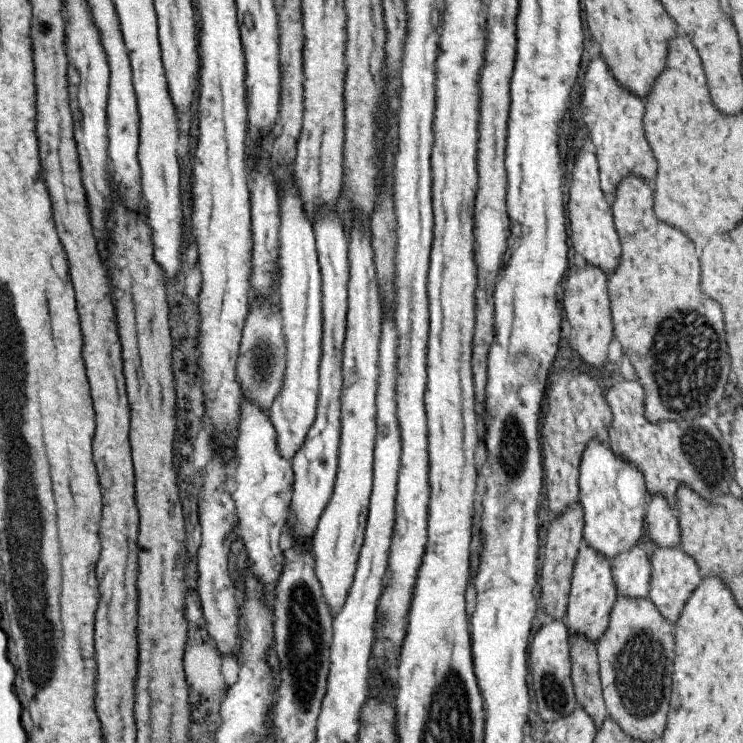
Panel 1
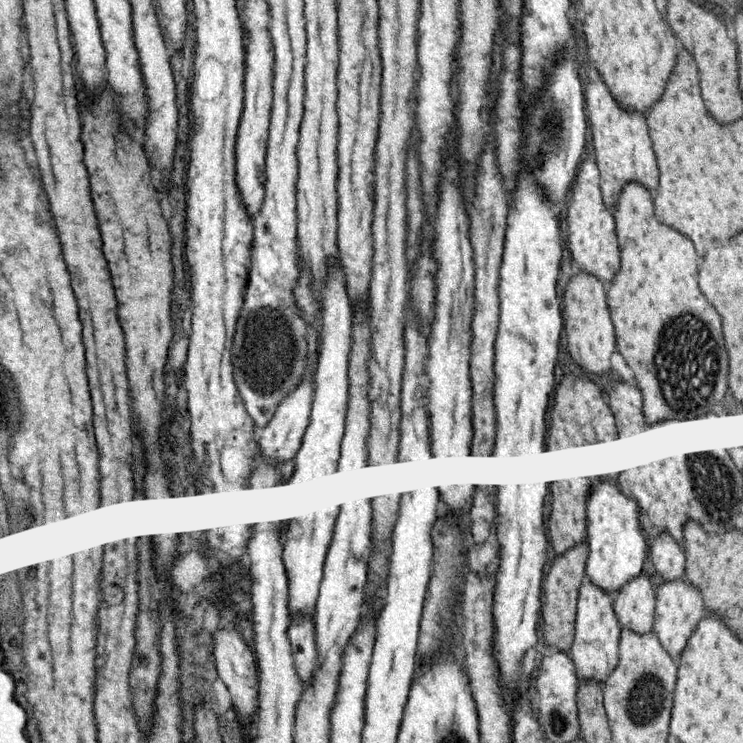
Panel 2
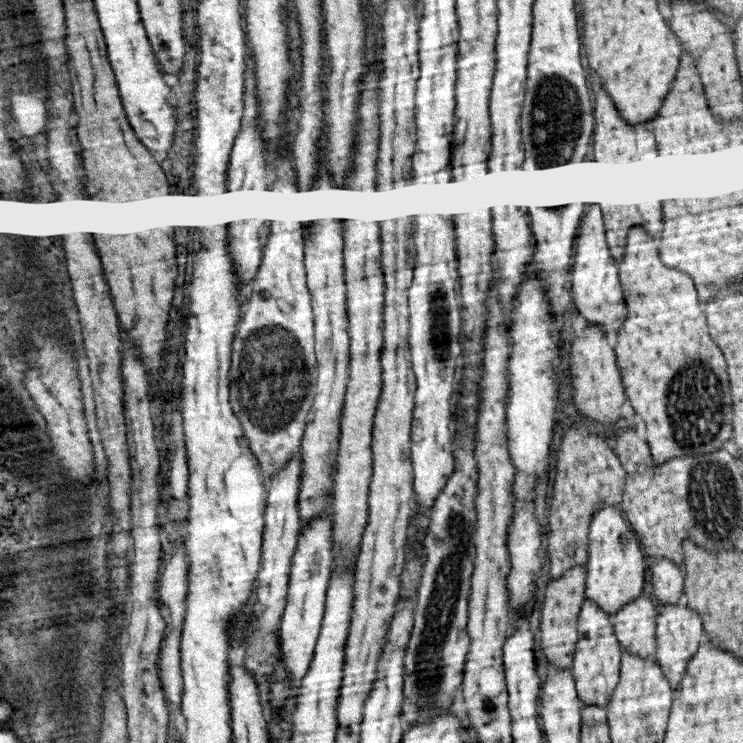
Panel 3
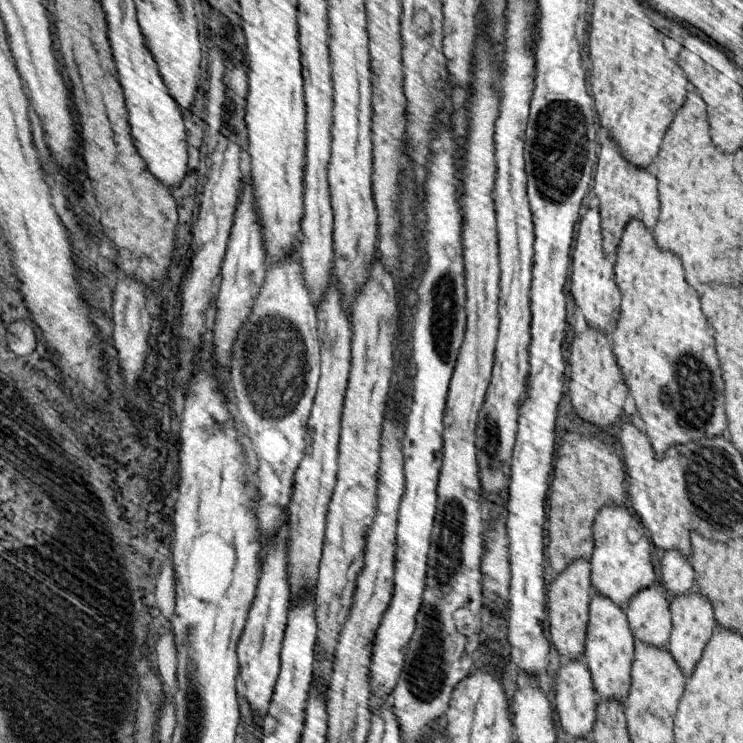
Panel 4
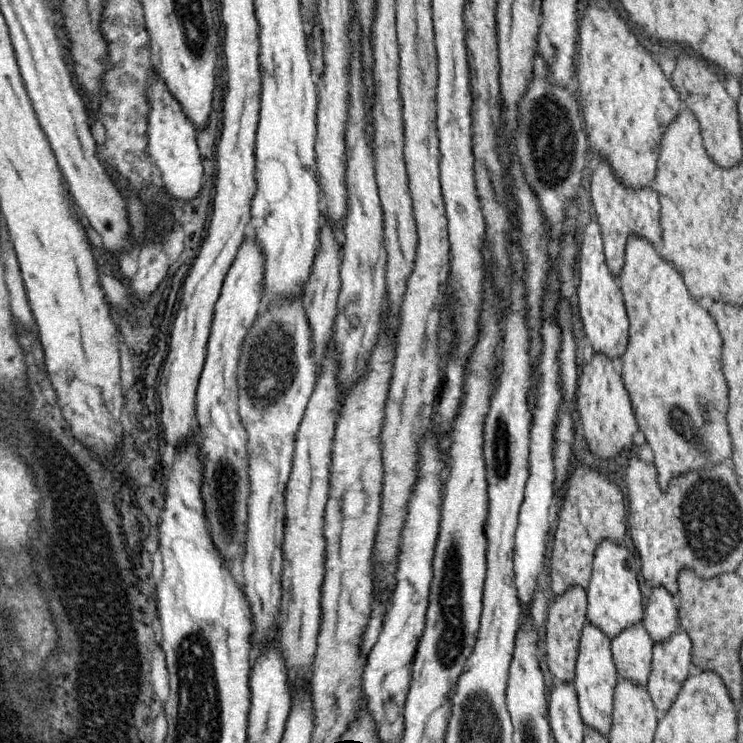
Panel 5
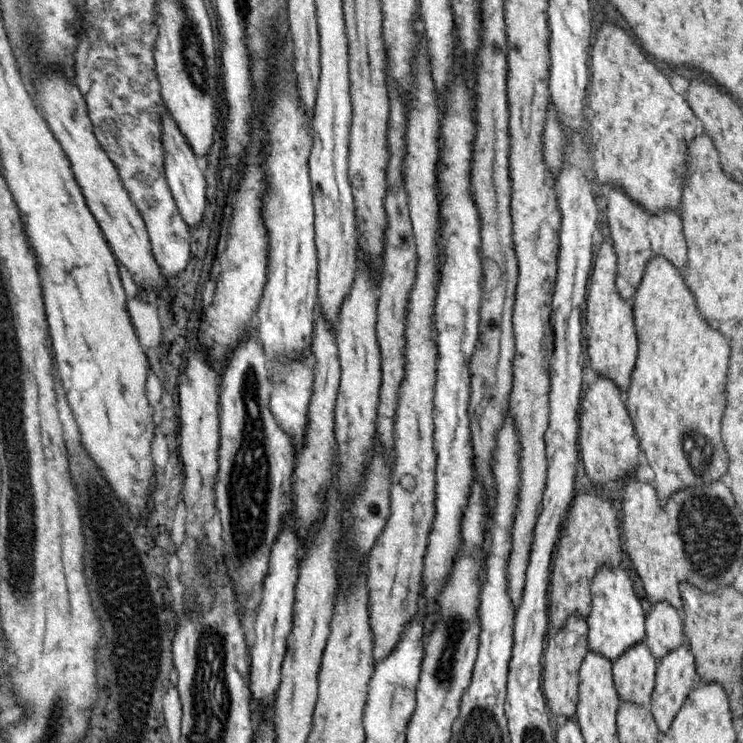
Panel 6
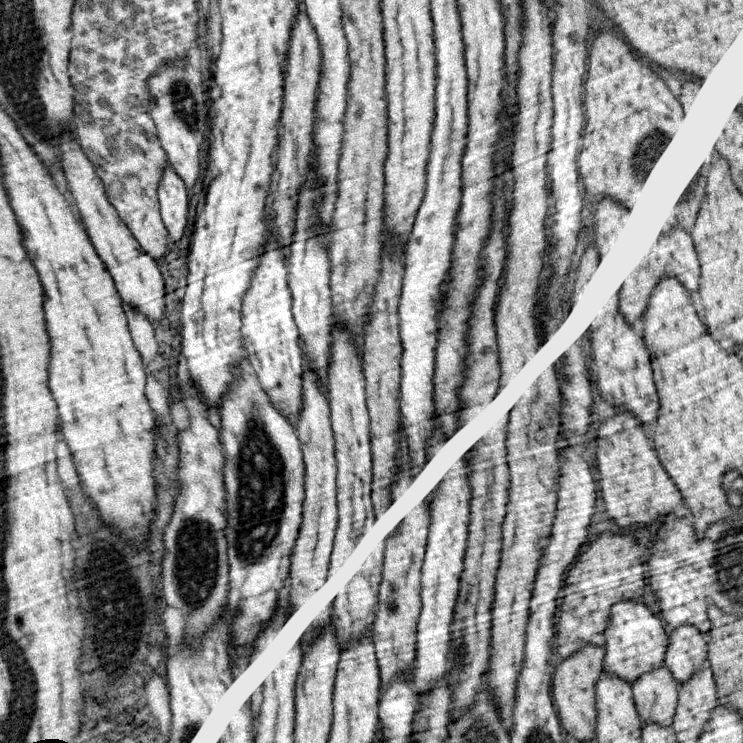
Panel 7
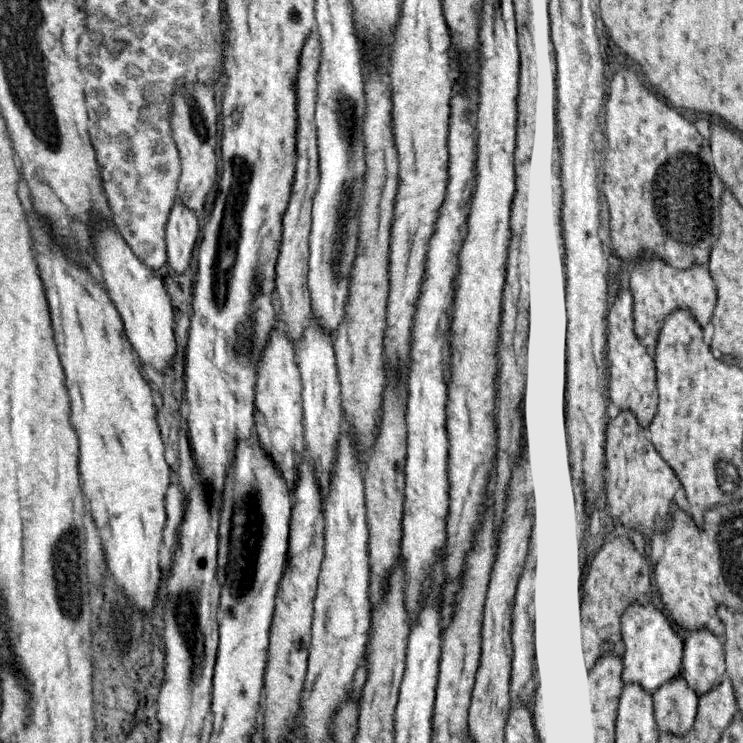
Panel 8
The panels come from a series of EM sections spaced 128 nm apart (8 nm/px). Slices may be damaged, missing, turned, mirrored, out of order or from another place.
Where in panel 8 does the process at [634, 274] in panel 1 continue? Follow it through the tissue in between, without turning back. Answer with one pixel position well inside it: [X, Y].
[703, 402]

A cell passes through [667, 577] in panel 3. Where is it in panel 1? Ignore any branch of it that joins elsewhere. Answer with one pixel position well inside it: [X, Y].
[661, 523]

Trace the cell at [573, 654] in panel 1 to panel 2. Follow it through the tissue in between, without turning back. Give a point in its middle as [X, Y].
[594, 730]

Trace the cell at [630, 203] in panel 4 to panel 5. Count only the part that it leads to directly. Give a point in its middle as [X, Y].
[621, 213]

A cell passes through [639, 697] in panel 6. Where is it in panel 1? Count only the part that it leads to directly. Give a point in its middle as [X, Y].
[631, 571]

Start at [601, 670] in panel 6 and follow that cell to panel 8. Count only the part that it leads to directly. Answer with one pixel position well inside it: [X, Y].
[636, 738]

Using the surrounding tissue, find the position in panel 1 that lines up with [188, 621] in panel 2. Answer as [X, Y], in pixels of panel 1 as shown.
[186, 608]

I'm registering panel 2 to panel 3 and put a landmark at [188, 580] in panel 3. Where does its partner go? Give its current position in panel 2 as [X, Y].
[189, 583]

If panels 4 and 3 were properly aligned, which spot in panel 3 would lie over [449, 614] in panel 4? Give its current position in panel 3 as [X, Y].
[447, 635]

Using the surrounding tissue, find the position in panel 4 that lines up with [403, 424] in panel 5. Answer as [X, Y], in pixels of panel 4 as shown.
[402, 426]

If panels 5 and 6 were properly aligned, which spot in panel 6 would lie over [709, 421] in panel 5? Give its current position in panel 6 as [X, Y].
[707, 424]

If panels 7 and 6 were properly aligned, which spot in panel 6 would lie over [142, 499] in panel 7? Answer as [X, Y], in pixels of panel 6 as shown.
[157, 521]

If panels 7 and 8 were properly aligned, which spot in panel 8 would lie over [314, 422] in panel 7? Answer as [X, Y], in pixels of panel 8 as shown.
[304, 441]

